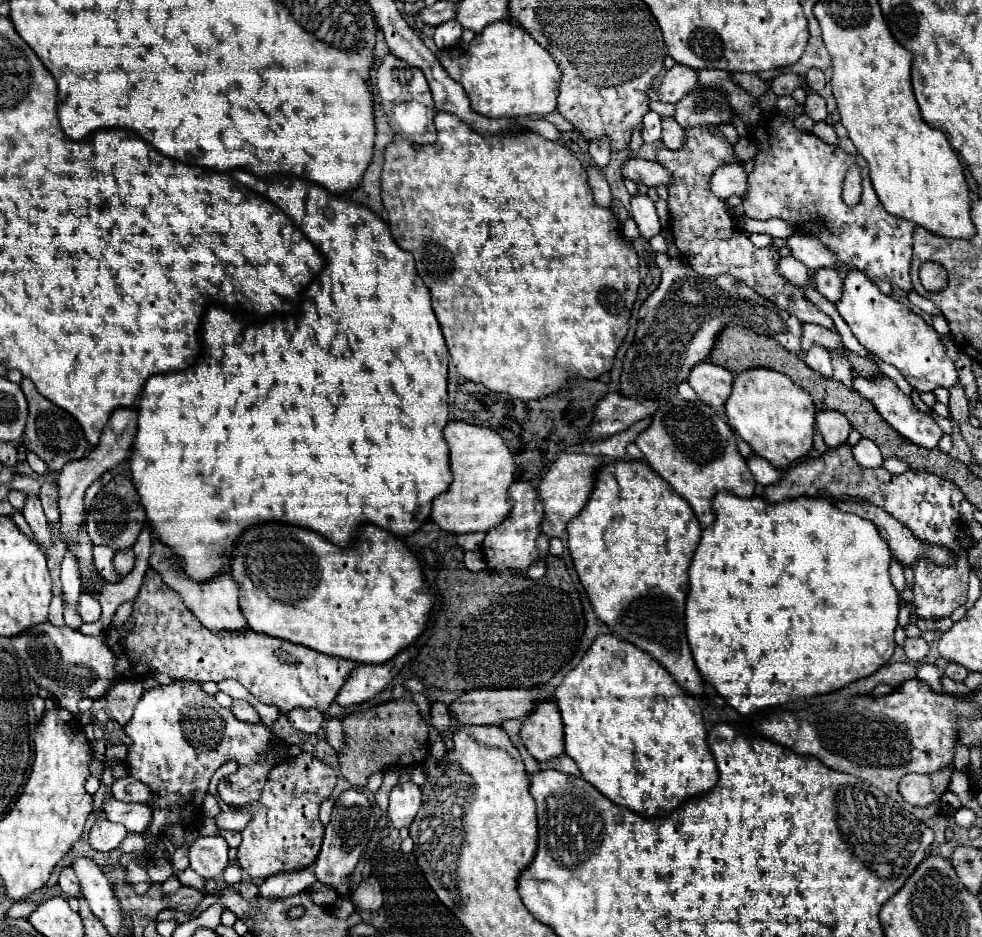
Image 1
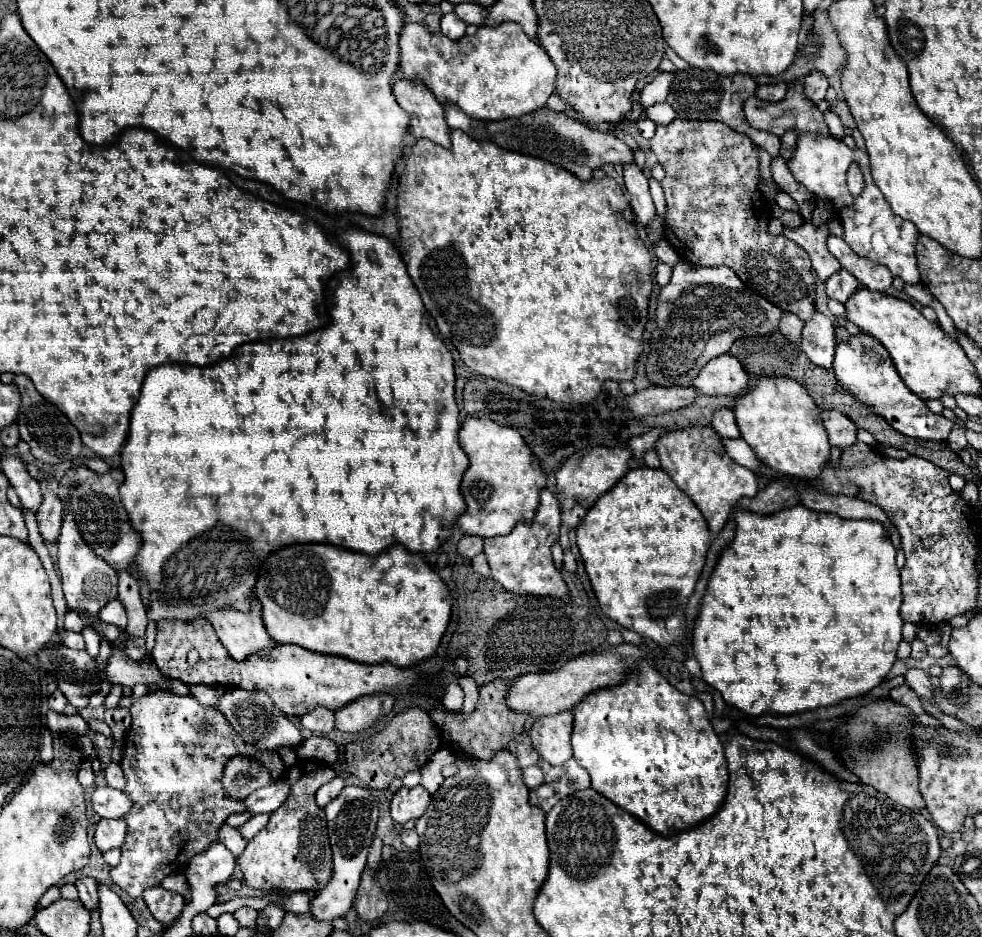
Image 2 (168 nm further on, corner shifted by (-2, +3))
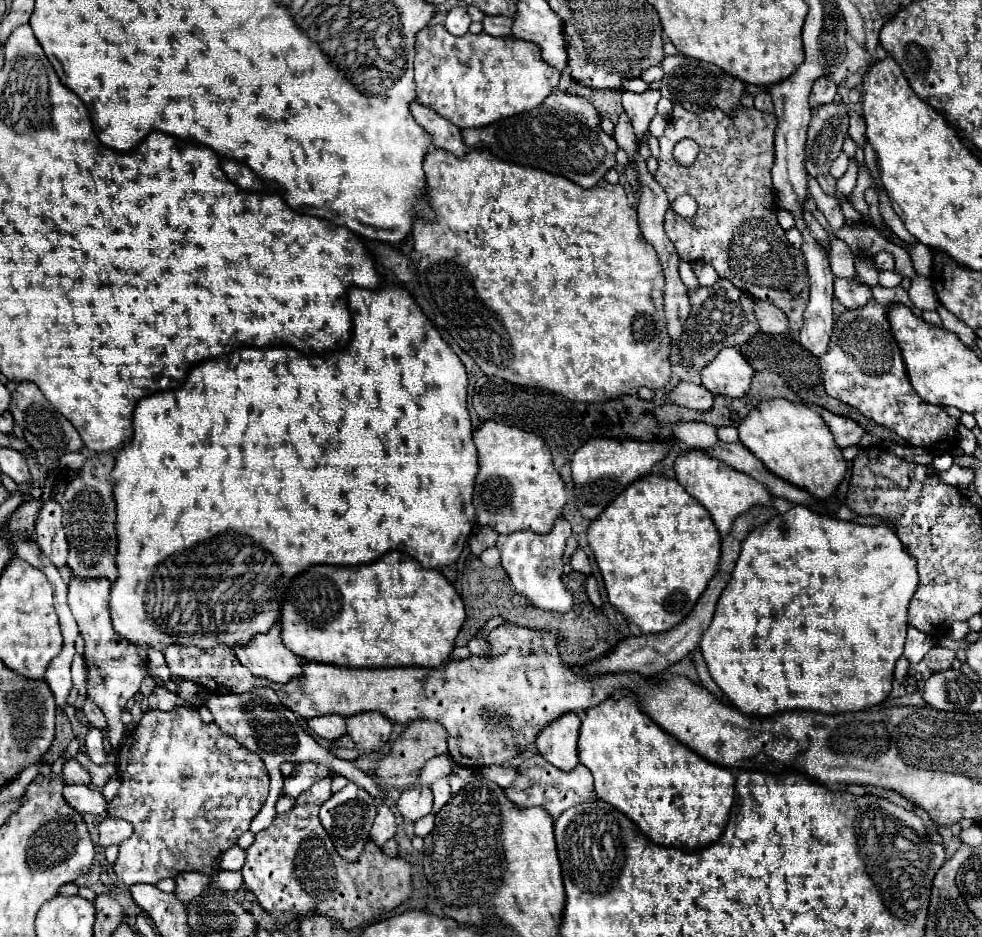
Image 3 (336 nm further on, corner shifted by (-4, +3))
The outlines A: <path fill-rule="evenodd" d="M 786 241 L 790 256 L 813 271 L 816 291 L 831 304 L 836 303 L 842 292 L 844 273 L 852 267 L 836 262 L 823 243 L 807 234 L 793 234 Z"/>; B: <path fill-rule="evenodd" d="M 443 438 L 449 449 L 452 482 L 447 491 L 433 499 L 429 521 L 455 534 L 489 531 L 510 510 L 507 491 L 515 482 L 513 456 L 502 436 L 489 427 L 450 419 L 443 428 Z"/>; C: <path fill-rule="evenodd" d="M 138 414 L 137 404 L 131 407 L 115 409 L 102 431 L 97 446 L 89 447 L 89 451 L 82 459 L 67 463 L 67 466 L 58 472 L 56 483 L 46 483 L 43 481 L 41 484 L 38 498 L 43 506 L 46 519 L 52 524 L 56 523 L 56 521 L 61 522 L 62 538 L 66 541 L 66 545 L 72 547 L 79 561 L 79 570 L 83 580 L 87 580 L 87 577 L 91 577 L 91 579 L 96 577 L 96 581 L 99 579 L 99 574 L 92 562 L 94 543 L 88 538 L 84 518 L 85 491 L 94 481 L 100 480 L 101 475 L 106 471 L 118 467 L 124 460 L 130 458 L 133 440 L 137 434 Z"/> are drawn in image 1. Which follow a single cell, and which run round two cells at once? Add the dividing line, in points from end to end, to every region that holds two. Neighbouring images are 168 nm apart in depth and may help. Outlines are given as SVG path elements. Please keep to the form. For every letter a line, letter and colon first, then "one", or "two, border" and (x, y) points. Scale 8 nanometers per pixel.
A: two, border (813, 271), (823, 266), (833, 266), (843, 273)
B: one
C: two, border (56, 483), (58, 489), (59, 520)

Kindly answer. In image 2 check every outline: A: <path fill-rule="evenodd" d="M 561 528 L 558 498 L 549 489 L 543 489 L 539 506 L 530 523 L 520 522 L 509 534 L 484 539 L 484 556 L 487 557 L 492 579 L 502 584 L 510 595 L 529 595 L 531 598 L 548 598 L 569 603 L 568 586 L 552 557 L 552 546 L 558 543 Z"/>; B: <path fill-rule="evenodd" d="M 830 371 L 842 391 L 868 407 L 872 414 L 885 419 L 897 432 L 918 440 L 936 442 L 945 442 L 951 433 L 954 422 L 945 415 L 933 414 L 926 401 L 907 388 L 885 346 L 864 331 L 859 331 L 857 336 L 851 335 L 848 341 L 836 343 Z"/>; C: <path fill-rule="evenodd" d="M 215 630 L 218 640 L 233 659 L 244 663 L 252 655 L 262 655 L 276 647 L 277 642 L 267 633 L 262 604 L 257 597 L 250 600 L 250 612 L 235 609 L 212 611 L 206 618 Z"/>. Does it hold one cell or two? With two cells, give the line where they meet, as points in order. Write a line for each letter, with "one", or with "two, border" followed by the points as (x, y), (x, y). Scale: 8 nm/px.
A: one
B: one
C: one

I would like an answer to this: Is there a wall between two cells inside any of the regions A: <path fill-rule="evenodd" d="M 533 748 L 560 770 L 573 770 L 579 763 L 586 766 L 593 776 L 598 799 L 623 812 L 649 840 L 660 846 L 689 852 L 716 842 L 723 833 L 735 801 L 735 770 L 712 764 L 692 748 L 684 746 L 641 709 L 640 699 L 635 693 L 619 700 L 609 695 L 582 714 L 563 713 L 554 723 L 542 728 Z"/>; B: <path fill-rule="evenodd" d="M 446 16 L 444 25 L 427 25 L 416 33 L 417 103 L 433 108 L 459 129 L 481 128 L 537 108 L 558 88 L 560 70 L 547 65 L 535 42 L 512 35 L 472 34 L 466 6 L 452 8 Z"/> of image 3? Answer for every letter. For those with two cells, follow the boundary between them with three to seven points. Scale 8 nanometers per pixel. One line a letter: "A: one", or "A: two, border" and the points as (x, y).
A: two, border (581, 714), (577, 735), (577, 756), (580, 762)
B: two, border (444, 24), (444, 27), (455, 35), (459, 36), (467, 31)

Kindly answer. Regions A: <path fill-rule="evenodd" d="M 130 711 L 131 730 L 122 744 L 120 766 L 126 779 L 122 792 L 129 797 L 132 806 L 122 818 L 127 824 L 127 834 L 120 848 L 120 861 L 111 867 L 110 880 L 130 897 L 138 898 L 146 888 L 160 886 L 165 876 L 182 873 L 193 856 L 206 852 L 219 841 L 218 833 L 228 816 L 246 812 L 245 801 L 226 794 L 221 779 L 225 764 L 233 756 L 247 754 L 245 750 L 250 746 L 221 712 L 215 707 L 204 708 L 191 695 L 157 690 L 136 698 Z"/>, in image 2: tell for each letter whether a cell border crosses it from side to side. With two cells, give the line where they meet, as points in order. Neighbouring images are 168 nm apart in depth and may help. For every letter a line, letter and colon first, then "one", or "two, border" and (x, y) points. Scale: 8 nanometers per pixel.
A: one

